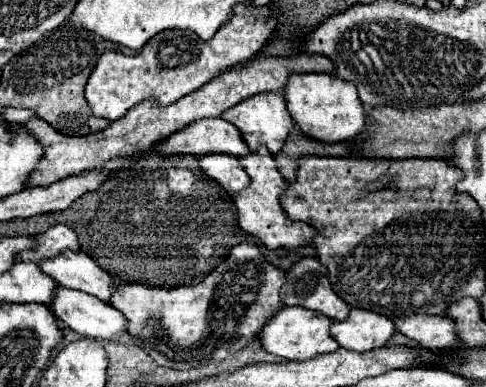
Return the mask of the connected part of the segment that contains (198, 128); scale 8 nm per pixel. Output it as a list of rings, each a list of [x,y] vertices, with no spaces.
[[[207,118],[197,120],[189,128],[183,128],[183,132],[169,136],[169,140],[163,140],[157,150],[161,154],[193,154],[193,156],[205,156],[205,154],[229,154],[235,158],[247,156],[249,146],[245,144],[241,132],[223,118]]]

